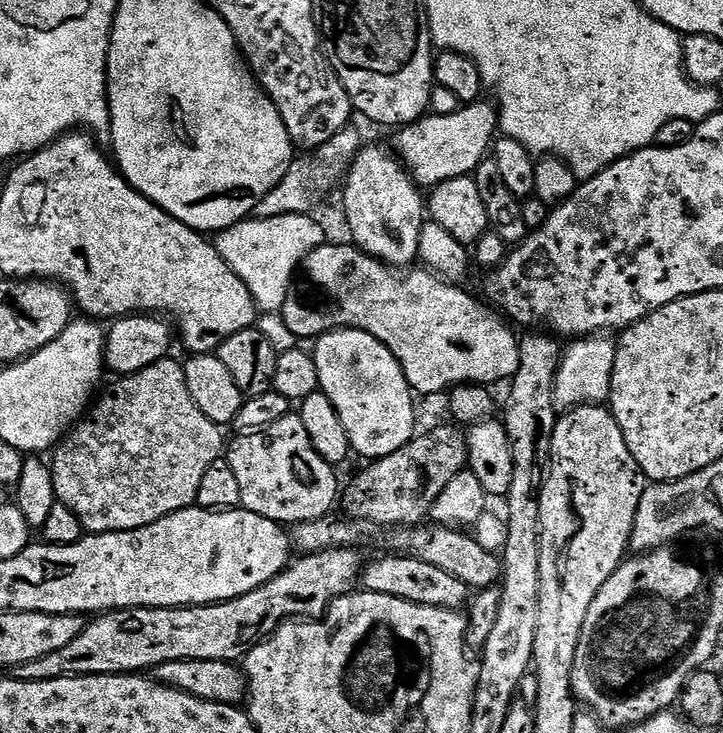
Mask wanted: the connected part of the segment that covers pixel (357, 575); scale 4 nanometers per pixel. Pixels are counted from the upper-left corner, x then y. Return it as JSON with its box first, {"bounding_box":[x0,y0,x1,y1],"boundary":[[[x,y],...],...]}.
{"bounding_box":[11,548,366,680],"boundary":[[[331,548],[297,555],[287,568],[270,578],[270,582],[250,590],[250,594],[224,600],[221,604],[197,604],[190,608],[122,608],[97,615],[89,619],[82,634],[78,634],[74,642],[62,646],[62,650],[54,650],[54,654],[46,654],[46,658],[34,658],[34,662],[26,662],[11,669],[11,679],[57,680],[67,676],[144,674],[154,670],[162,662],[179,660],[239,661],[248,655],[253,644],[267,640],[281,624],[289,620],[323,617],[334,601],[357,591],[366,563],[365,557],[360,557],[358,553],[356,548]]]}

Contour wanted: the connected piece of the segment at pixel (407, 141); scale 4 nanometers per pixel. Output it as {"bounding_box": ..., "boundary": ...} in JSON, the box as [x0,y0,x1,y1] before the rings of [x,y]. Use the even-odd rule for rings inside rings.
{"bounding_box":[395,103,498,190],"boundary":[[[484,103],[465,104],[445,116],[428,114],[397,131],[395,155],[421,189],[431,190],[450,178],[471,176],[485,160],[498,132],[498,112],[491,103]]]}

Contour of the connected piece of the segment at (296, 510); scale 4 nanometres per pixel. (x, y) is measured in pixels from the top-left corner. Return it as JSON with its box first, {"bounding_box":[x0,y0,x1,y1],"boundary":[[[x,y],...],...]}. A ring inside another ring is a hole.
{"bounding_box":[226,414,338,526],"boundary":[[[298,414],[278,418],[260,432],[246,432],[227,445],[226,459],[238,481],[240,503],[248,512],[270,518],[281,526],[305,524],[321,520],[338,504],[336,476],[333,465],[324,461],[314,450],[306,426]]]}

